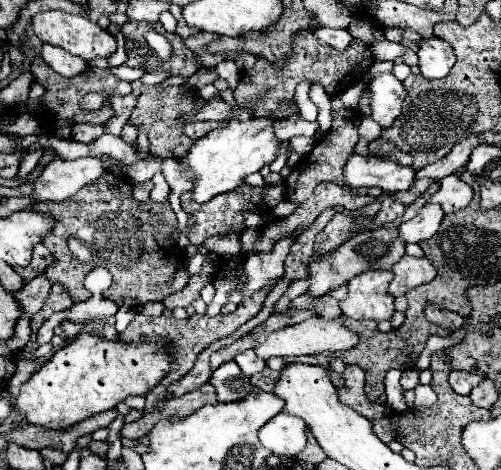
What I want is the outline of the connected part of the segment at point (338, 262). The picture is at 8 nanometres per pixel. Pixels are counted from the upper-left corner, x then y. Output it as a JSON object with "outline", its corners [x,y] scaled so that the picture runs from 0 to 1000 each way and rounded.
{"outline":[[[758,483],[747,491],[727,491],[707,500],[707,509],[695,509],[683,526],[675,526],[671,534],[663,534],[659,543],[651,543],[639,555],[619,555],[619,615],[615,623],[627,632],[639,632],[671,611],[679,611],[683,602],[699,598],[703,589],[739,577],[739,572],[782,572],[782,564],[790,555],[802,551],[806,543],[806,521],[802,504],[794,500],[790,483]]]}

